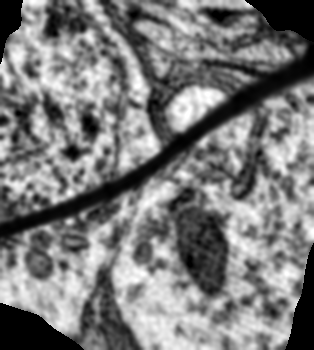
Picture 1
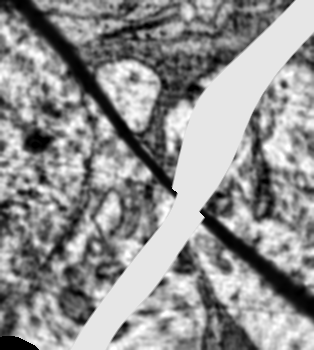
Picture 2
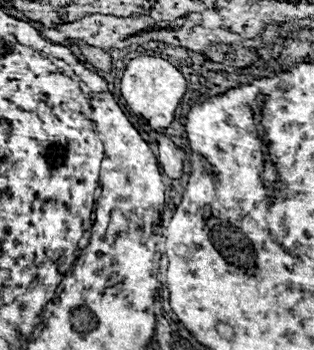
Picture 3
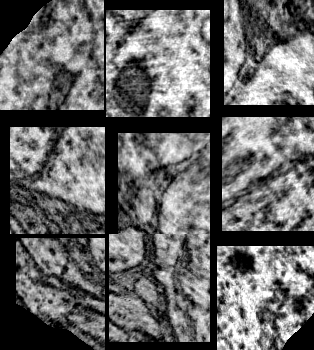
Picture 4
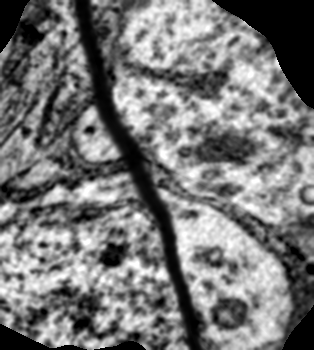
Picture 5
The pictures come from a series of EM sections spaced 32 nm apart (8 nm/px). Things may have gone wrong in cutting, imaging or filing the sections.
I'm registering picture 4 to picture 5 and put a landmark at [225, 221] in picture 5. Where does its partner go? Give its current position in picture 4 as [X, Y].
[245, 95]

